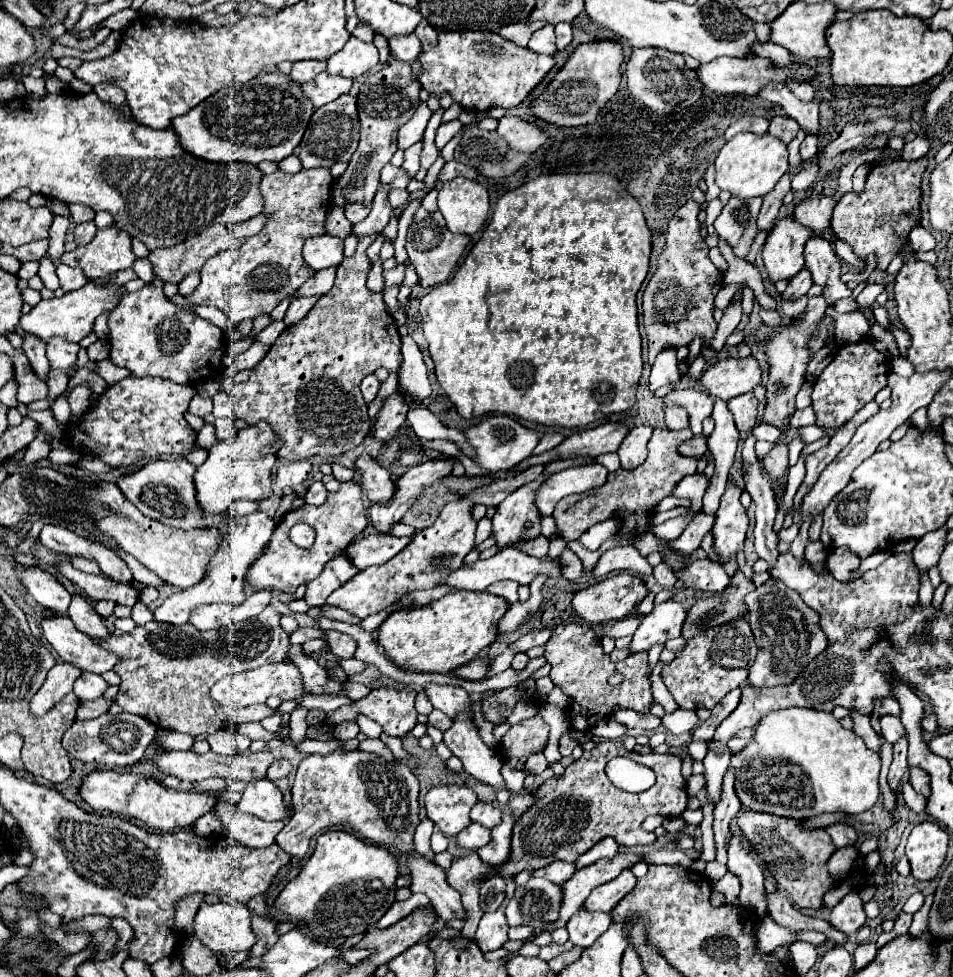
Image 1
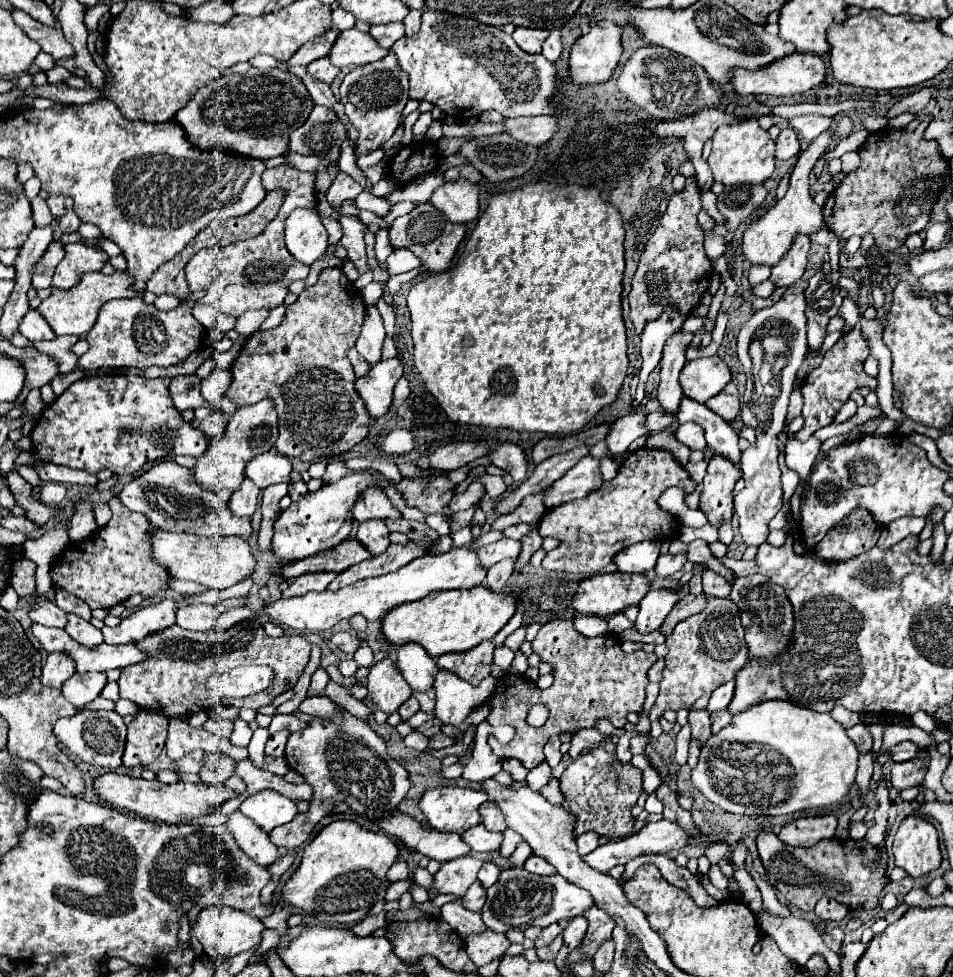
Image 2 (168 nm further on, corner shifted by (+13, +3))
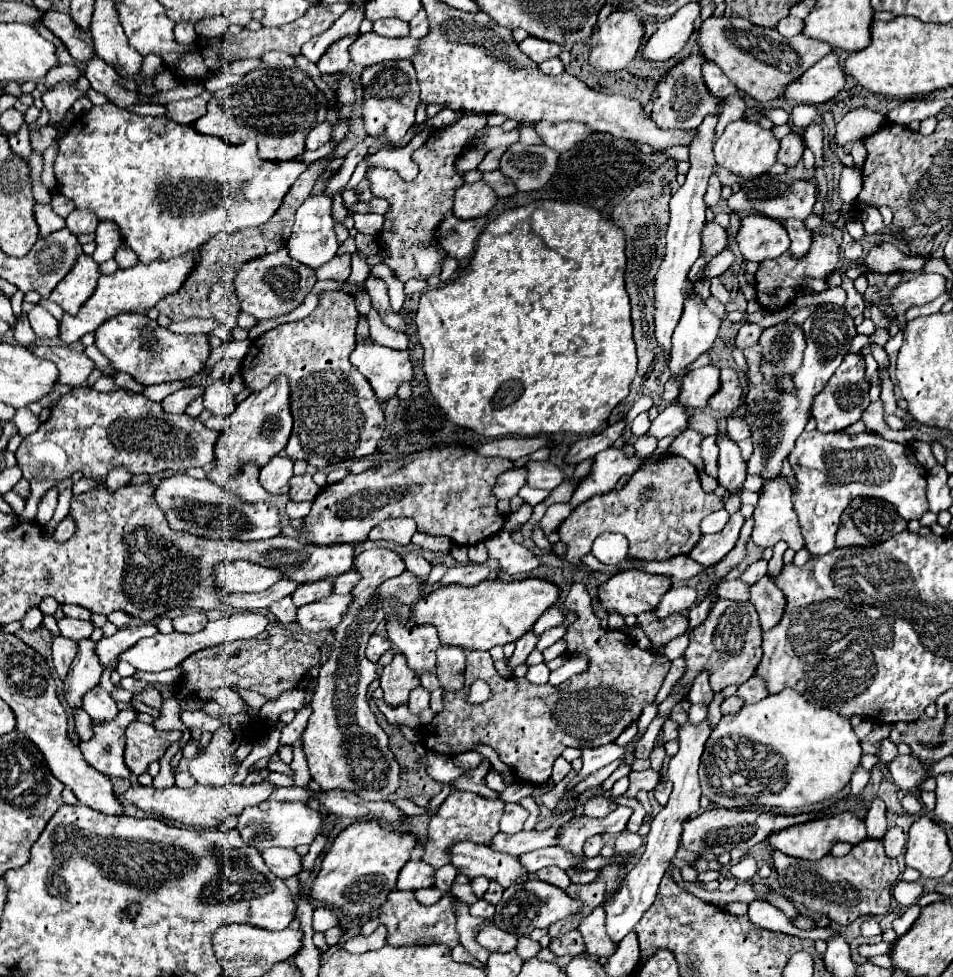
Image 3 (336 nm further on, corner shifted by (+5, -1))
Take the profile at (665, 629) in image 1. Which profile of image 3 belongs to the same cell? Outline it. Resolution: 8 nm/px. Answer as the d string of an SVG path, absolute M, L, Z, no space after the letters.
M692 587L670 589L670 591L662 597L662 601L660 601L660 605L656 607L654 615L660 617L660 619L664 619L664 617L668 617L668 615L672 615L672 613L686 613L686 611L690 611L690 609L696 605L696 601L698 601L698 593L696 593L696 589L692 589Z

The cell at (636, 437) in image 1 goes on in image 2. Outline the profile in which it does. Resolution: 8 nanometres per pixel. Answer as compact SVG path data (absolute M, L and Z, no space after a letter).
M654 411L654 413L650 413L646 417L646 429L648 431L662 431L662 429L666 429L672 423L672 419L674 417L668 415L668 413L662 415L662 411Z

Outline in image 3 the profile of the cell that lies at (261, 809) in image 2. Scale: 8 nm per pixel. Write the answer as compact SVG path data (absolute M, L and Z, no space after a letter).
M264 801L260 805L254 805L252 809L244 809L238 817L238 833L244 839L246 845L264 851L266 847L288 847L294 849L298 845L310 845L322 827L324 815L320 811L310 809L302 801Z

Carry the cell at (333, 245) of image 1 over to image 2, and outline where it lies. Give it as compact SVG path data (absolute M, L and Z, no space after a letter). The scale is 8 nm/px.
M294 209L286 219L284 241L288 251L304 265L312 265L328 249L328 233L316 209Z

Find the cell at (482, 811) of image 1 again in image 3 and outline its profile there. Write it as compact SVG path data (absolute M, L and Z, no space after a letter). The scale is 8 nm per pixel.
M508 803L504 809L504 817L500 821L500 831L504 833L520 833L524 821L528 819L528 811L520 803Z

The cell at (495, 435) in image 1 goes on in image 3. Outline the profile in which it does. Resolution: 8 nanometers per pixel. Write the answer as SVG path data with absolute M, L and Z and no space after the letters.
M528 461L528 485L534 489L556 489L566 481L566 473L548 461Z

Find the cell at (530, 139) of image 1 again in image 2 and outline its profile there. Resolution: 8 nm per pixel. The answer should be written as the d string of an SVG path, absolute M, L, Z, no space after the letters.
M542 115L542 117L514 117L514 119L504 119L502 125L506 127L506 133L512 139L524 141L526 145L542 145L556 131L556 119L554 117L548 117L548 115Z

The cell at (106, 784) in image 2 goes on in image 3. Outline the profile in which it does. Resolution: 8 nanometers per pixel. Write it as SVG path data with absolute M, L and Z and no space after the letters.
M262 781L256 785L224 785L224 787L208 787L208 785L194 785L190 789L180 789L180 787L168 787L168 789L154 789L154 787L142 787L142 785L132 785L124 797L134 803L138 809L152 813L152 815L160 815L160 817L168 817L172 821L178 821L182 825L188 827L198 827L198 829L214 829L218 827L222 821L226 821L228 817L240 815L246 807L250 805L258 805L262 801L266 801L272 795L274 783L270 781Z

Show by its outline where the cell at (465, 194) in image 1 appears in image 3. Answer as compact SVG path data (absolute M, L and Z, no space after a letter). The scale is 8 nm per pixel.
M476 181L476 183L464 183L462 187L456 189L456 197L454 197L454 215L458 219L476 219L476 217L484 217L496 203L496 193L494 189L484 183L484 181Z

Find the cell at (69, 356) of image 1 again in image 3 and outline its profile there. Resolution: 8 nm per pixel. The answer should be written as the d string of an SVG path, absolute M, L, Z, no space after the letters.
M34 305L34 309L28 313L28 319L30 319L32 331L36 333L36 337L52 339L58 335L58 321L42 305Z

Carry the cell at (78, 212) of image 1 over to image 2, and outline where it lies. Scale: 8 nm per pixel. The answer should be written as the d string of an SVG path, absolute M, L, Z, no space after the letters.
M62 195L48 197L48 207L50 207L50 211L52 211L54 217L62 217L66 211L72 209L72 199L62 197Z

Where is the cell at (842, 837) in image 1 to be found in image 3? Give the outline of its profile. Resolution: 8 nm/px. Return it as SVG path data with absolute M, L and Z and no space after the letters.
M846 811L846 813L836 813L832 817L822 817L822 819L814 819L796 827L786 827L782 831L776 831L774 835L768 837L770 843L770 851L780 851L788 857L798 857L798 859L808 859L808 861L818 861L824 855L830 853L830 849L838 843L838 841L846 841L852 845L858 845L860 841L866 839L866 825L860 817L856 817L854 813Z

